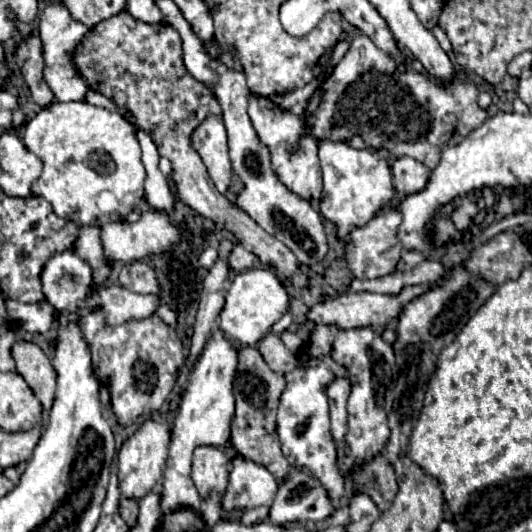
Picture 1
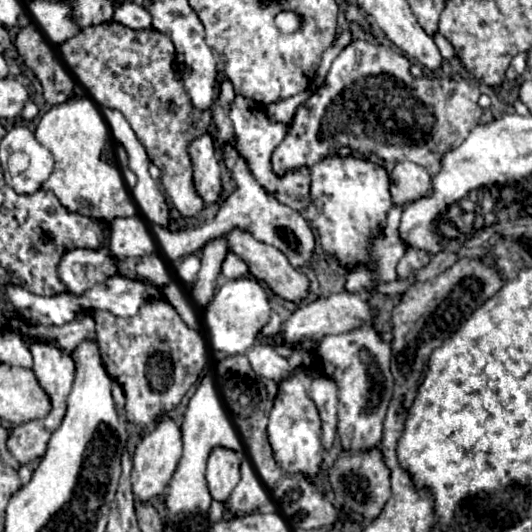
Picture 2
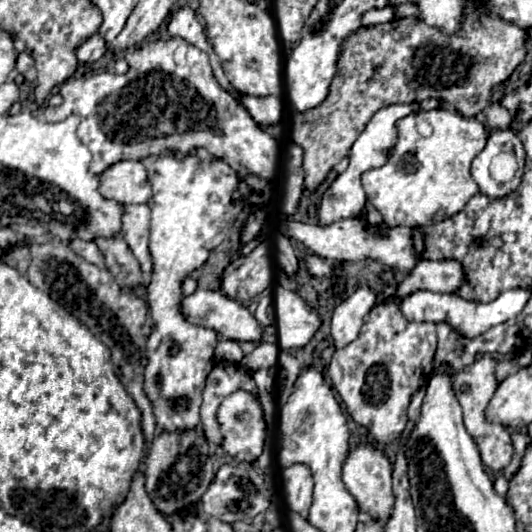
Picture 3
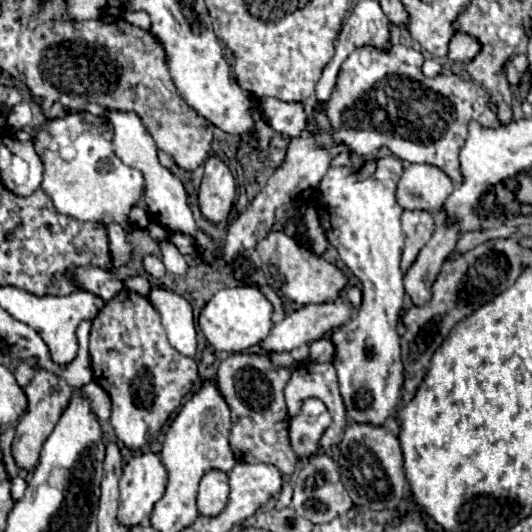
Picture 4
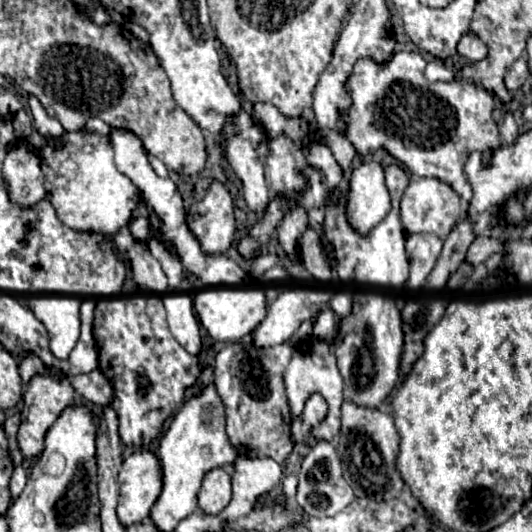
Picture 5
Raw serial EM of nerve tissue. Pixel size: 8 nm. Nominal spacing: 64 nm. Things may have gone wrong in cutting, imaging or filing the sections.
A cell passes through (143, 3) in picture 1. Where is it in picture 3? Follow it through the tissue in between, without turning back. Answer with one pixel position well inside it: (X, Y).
(374, 17)

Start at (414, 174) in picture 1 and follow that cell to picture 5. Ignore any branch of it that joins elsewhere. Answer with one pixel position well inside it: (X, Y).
(426, 206)

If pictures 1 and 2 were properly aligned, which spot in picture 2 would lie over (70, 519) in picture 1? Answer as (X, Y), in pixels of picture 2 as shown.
(81, 513)

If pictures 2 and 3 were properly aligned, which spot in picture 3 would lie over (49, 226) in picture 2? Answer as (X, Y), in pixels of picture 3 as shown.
(476, 232)

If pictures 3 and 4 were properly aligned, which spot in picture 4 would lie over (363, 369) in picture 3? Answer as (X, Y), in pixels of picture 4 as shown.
(159, 368)

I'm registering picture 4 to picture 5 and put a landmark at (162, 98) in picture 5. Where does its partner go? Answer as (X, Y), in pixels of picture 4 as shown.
(161, 87)

